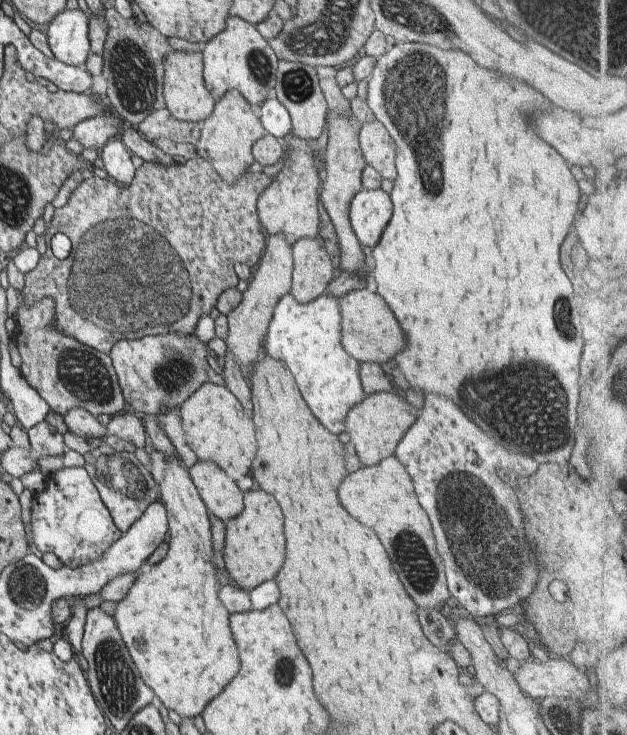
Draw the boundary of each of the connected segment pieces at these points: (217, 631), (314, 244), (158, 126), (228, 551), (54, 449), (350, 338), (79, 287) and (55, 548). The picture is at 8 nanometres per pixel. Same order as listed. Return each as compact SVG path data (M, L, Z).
M156 449L149 455L149 470L158 483L159 498L167 510L170 543L164 560L149 566L138 575L136 582L128 589L126 598L118 601L113 616L126 648L136 668L140 670L142 680L150 686L158 700L181 718L195 717L201 714L208 702L216 698L224 690L224 686L238 674L240 654L228 628L228 618L231 614L224 610L223 602L218 598L222 585L216 579L220 571L214 563L212 528L206 505L190 480L183 460L168 458L164 452Z
M301 238L293 244L292 254L292 296L300 303L307 303L324 295L334 280L334 265L321 241Z
M167 107L150 113L136 128L150 142L153 140L167 138L179 144L190 142L196 144L202 130L202 122L182 122L174 118Z
M248 490L243 492L244 508L228 522L226 526L223 558L232 584L238 584L242 590L250 591L258 584L272 580L282 564L284 564L284 528L282 528L282 512L278 502L266 494L264 490Z
M46 420L29 428L27 433L31 451L38 457L64 456L68 449L62 440L62 434Z
M375 289L353 290L339 297L342 312L342 346L344 350L362 362L386 362L404 348L404 334L388 308L388 303Z
M197 157L192 160L179 160L170 166L162 164L144 163L137 168L135 177L128 186L118 186L110 180L97 177L93 174L88 175L84 182L78 184L78 188L70 194L68 202L60 208L55 208L50 227L47 228L45 238L47 243L54 234L63 232L71 240L72 249L68 258L60 260L53 253L48 245L46 252L41 255L37 266L25 275L25 286L23 287L24 302L28 306L52 298L54 301L54 328L60 334L66 334L68 338L74 338L76 342L90 346L92 350L98 350L104 354L110 354L112 347L119 340L136 340L146 338L146 336L182 334L182 336L194 335L198 319L209 314L218 302L218 297L226 290L234 290L238 286L239 278L234 272L234 266L246 264L249 268L256 266L263 255L268 235L263 230L258 218L257 200L272 182L273 178L266 176L262 171L244 173L234 184L226 184L220 176L214 172L212 166Z
M64 467L45 480L43 492L33 495L31 508L30 546L36 551L52 552L64 566L78 568L98 560L123 533L116 526L100 493L85 467Z

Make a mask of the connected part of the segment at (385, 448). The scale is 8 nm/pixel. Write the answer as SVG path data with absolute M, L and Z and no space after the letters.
M400 391L377 392L366 395L362 404L356 404L346 416L346 434L356 446L356 454L362 464L378 464L384 456L394 455L394 451L408 429L416 422L420 410L406 401Z

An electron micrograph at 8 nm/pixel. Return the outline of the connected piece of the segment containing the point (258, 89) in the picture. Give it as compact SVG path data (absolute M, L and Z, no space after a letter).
M228 16L224 30L205 43L200 52L204 62L205 84L215 102L228 91L238 90L257 109L273 94L277 80L277 56L269 41L258 32L255 25L238 16Z

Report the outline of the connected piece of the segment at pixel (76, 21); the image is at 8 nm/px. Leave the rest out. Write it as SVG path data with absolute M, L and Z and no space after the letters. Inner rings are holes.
M64 9L51 21L46 32L52 56L70 66L84 65L91 53L88 12Z

